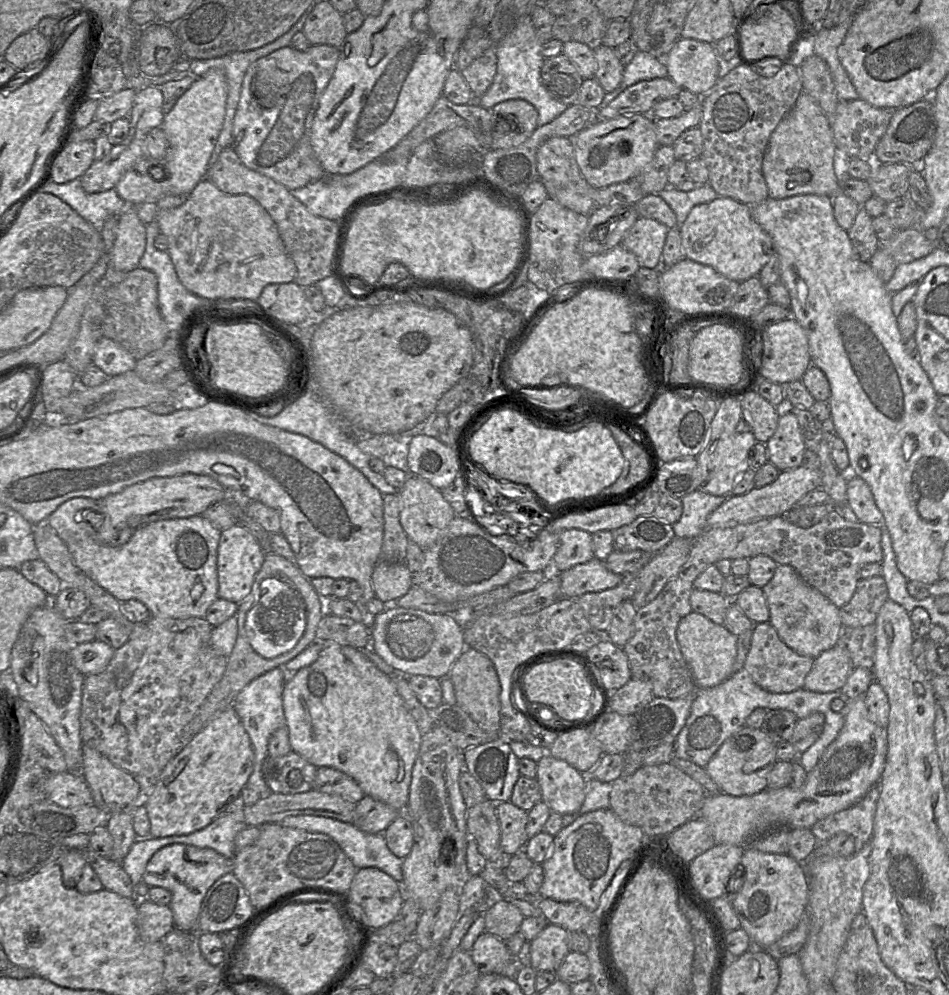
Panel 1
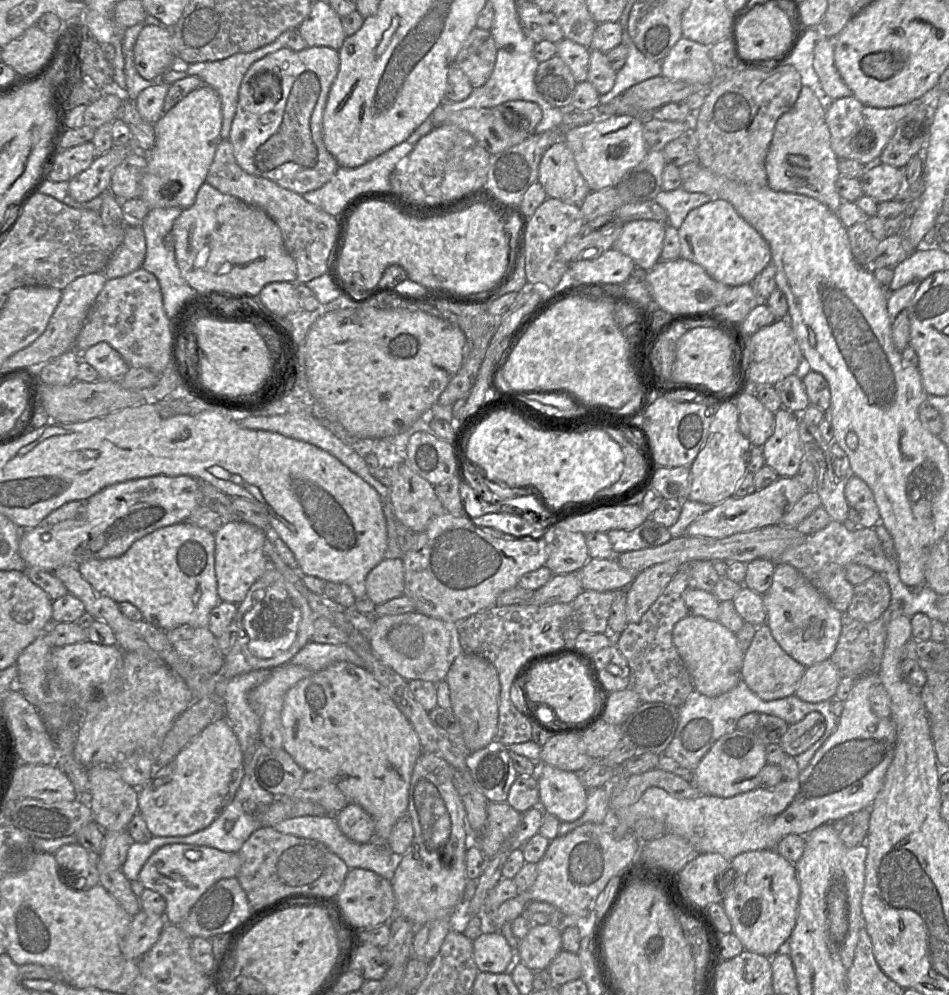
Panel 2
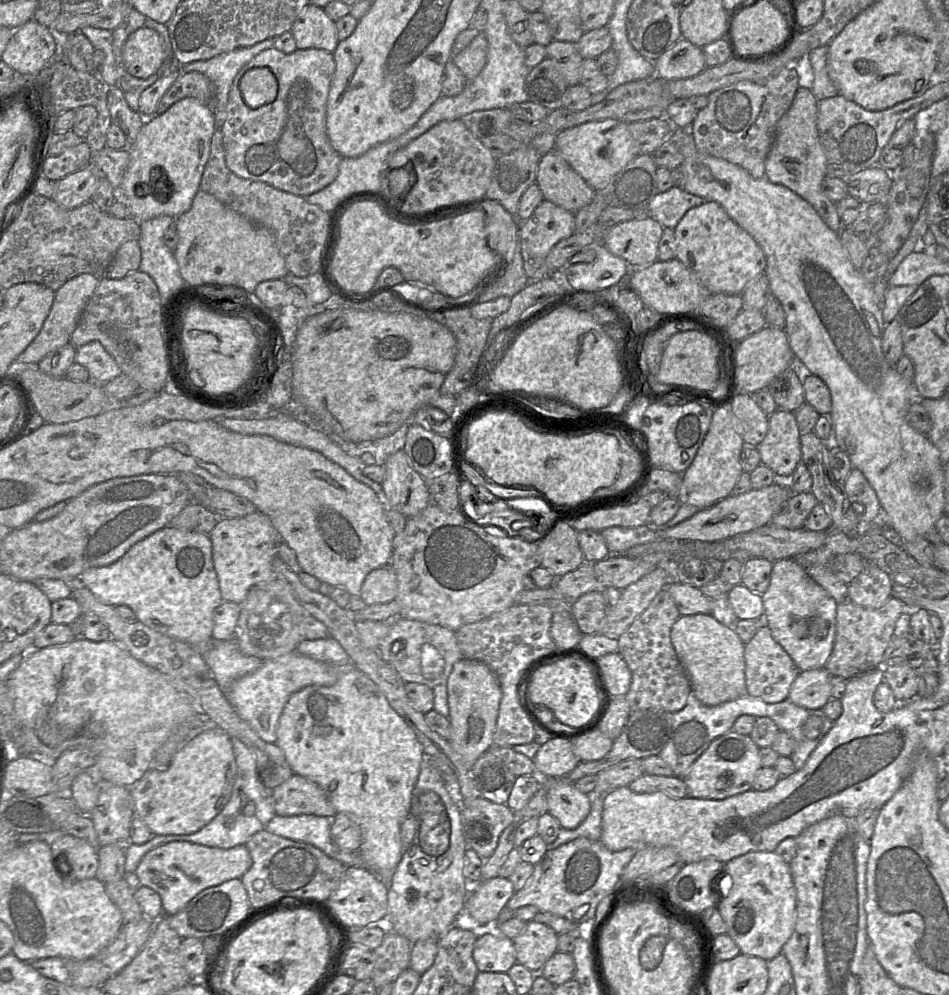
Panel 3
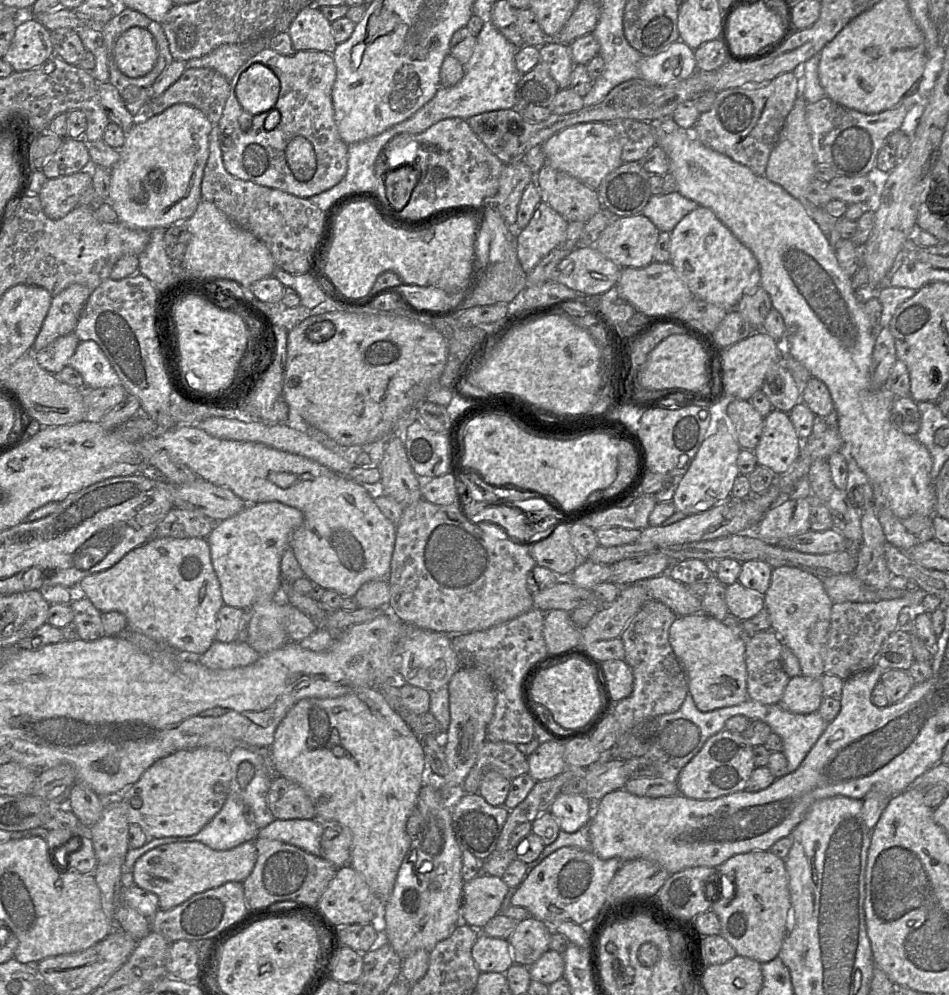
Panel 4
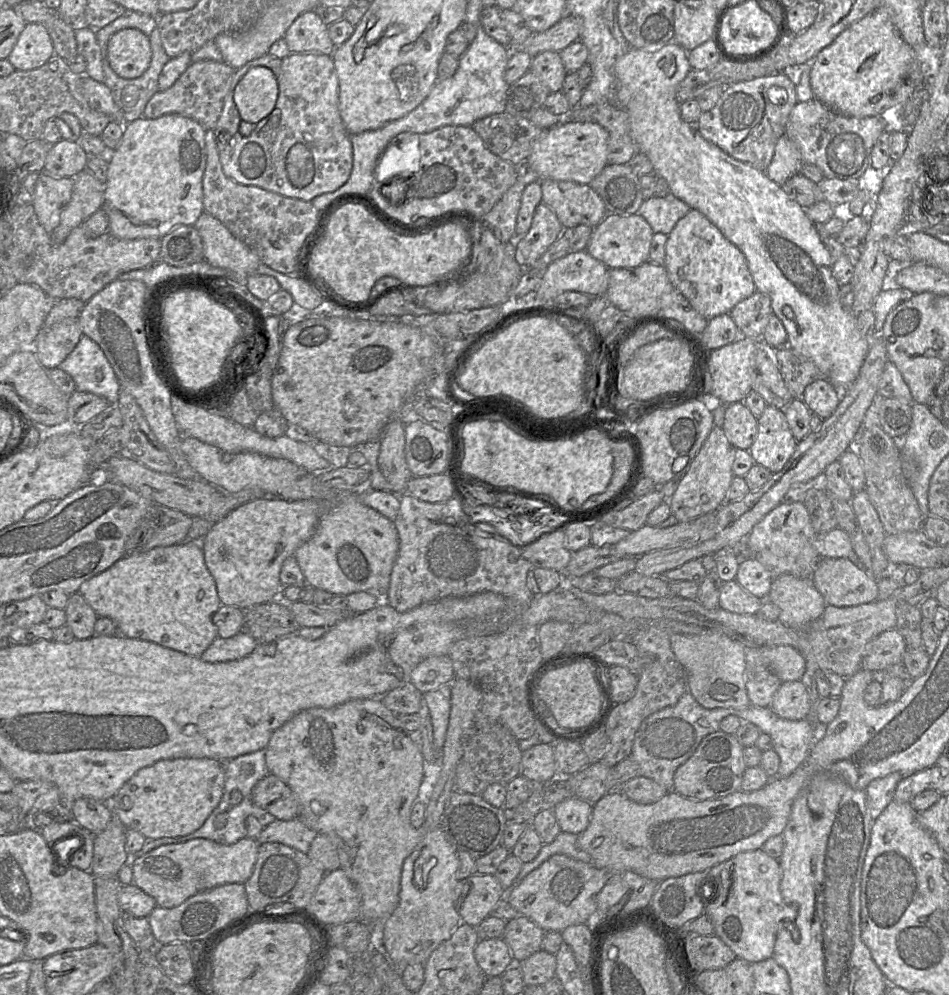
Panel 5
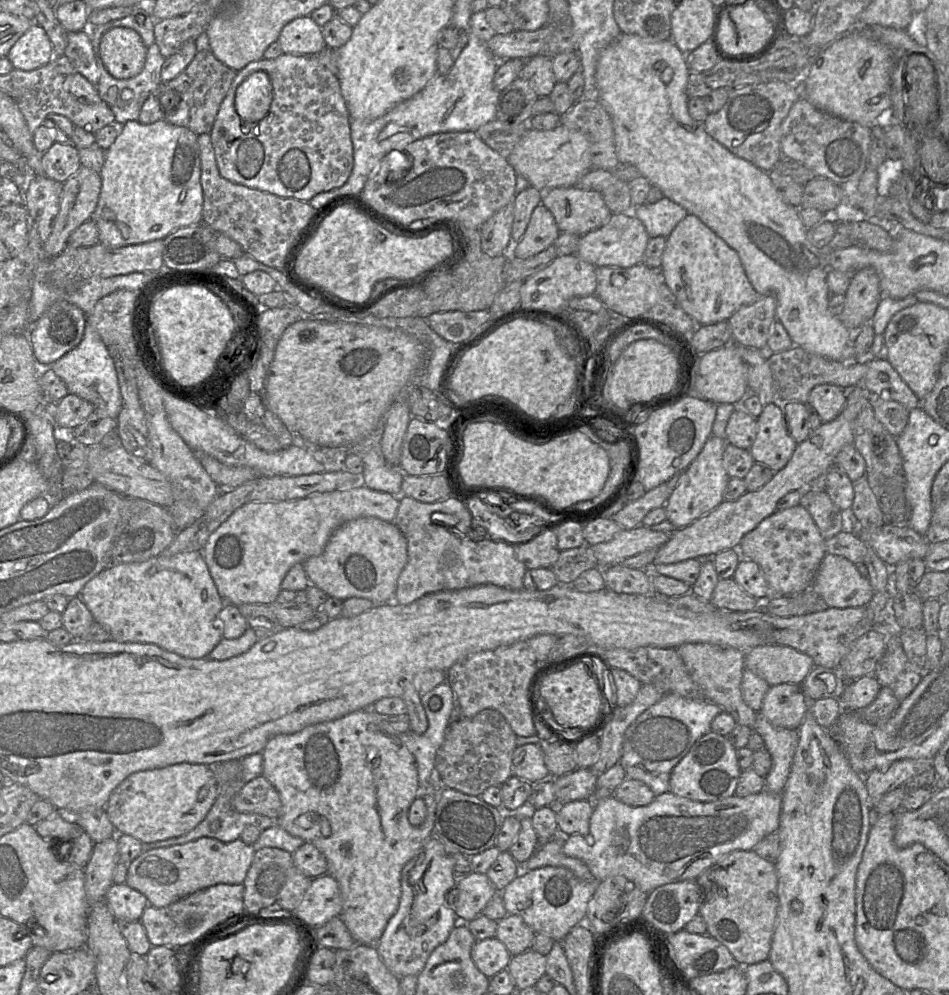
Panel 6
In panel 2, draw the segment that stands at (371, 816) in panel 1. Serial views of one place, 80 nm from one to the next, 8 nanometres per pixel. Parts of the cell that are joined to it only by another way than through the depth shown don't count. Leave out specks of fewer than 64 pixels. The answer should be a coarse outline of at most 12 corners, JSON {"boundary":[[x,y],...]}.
{"boundary":[[350,803],[336,815],[340,830],[357,843],[375,838],[372,817]]}

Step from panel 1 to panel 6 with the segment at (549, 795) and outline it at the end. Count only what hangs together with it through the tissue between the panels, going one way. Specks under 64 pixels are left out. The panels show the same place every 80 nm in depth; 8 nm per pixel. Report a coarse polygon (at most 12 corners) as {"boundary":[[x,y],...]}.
{"boundary":[[594,803],[556,807],[560,835],[589,833]]}

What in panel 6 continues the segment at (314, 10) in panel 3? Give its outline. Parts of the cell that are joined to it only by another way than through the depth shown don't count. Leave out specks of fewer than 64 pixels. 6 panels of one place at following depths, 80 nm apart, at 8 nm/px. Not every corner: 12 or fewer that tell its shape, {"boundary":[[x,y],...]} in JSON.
{"boundary":[[311,16],[286,24],[284,54],[317,55],[327,45]]}

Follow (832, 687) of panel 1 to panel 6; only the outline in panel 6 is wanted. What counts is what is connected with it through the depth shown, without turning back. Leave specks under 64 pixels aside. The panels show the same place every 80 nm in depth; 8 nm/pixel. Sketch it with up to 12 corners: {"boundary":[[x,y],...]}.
{"boundary":[[801,686],[770,687],[758,713],[798,730],[808,704]]}

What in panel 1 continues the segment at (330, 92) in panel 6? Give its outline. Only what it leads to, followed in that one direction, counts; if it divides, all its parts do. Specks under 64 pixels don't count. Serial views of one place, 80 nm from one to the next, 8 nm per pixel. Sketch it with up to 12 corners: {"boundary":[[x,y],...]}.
{"boundary":[[339,48],[250,64],[233,129],[246,167],[289,190],[325,176],[311,145]]}

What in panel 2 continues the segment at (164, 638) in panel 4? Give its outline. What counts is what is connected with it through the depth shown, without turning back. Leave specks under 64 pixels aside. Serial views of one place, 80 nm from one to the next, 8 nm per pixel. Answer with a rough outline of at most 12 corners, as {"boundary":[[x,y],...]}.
{"boundary":[[187,521],[82,577],[163,631],[208,628],[215,538]]}

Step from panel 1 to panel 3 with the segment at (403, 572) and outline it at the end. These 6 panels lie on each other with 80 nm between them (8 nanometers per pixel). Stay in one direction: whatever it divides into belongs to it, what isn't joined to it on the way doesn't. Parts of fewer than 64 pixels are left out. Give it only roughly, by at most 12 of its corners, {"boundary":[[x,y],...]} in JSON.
{"boundary":[[390,564],[372,570],[360,597],[367,606],[398,594]]}

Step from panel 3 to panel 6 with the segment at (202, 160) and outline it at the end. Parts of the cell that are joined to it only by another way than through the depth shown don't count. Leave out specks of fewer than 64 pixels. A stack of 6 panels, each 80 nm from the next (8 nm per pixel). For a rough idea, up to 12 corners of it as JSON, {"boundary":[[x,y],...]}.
{"boundary":[[128,121],[89,220],[109,248],[203,222],[198,136]]}

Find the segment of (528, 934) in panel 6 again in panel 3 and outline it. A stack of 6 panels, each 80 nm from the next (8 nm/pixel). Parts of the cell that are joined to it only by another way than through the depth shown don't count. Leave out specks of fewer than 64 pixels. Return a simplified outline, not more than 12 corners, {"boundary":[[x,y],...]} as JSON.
{"boundary":[[531,920],[513,939],[516,960],[539,972],[558,951],[558,934]]}

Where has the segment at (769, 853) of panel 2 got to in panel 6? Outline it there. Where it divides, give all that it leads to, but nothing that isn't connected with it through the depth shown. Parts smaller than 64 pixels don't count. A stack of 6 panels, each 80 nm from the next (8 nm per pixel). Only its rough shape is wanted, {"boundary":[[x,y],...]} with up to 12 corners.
{"boundary":[[753,850],[696,878],[707,933],[741,966],[767,960],[775,863]]}

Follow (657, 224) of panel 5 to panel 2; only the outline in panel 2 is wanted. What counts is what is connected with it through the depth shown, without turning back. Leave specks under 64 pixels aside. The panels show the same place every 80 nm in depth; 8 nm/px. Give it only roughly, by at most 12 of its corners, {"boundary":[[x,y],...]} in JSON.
{"boundary":[[679,187],[654,200],[678,229],[692,209],[717,198]]}

